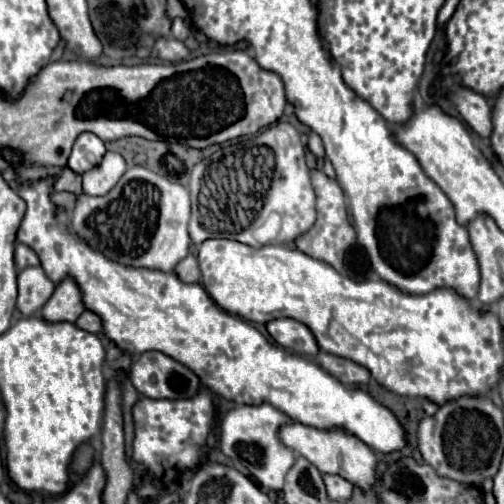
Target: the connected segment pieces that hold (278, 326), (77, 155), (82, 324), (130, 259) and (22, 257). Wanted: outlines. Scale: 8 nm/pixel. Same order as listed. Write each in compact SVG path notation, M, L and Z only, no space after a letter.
M277 318L267 324L267 330L283 348L295 350L295 354L317 356L317 352L321 350L313 332L309 332L309 328L305 328L305 324L297 320Z
M83 132L75 144L73 144L73 152L69 156L69 162L67 166L75 172L75 174L83 174L87 172L89 168L97 166L103 158L103 154L107 152L105 148L105 142L95 136L93 132Z
M85 310L85 312L77 318L75 324L77 324L79 328L87 330L87 332L93 332L93 334L99 334L99 332L103 330L103 326L101 326L101 318L99 318L95 312L91 312L91 310Z
M131 166L121 180L105 196L85 196L77 198L77 204L71 212L71 230L87 242L93 250L105 254L109 260L119 262L131 268L149 268L161 272L173 272L177 262L183 260L189 252L189 192L179 182L171 182L143 166Z
M17 244L15 248L15 262L17 262L17 268L23 270L27 266L37 266L39 264L39 256L27 246L27 244Z

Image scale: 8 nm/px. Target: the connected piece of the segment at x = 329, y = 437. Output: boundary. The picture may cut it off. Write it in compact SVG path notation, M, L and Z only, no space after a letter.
M291 422L279 428L279 440L287 448L307 458L311 464L315 464L323 474L339 474L363 490L375 484L375 466L377 466L375 452L365 442L357 440L357 436L353 436L351 432L345 432L343 428L321 430L321 428L305 426L301 422Z

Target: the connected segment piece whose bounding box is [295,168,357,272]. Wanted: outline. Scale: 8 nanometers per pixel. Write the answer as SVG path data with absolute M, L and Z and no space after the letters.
M319 168L311 170L311 184L313 184L313 190L315 190L315 196L317 196L317 220L309 228L309 232L301 234L295 240L295 246L301 252L305 252L307 256L311 256L315 260L323 260L329 266L333 266L337 272L341 272L343 264L345 264L345 252L357 240L355 228L353 228L353 224L349 220L347 200L345 200L343 188L339 186L339 182L335 178L327 178Z

